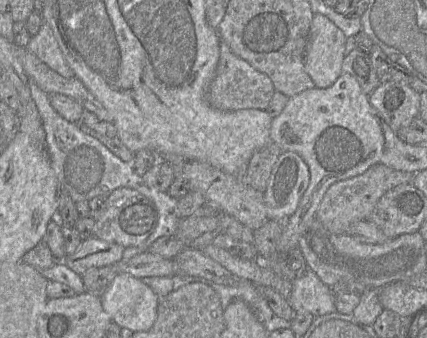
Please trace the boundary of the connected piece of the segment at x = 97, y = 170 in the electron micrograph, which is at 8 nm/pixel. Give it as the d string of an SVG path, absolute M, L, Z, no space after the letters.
M29 78L28 84L42 119L47 150L58 177L60 193L69 194L77 203L82 200L90 201L96 196L108 198L115 189L129 187L139 191L155 204L159 215L155 231L140 245L126 248L122 260L130 260L134 256L149 252L150 246L157 239L166 235L174 235L180 222L175 214L178 200L171 197L167 191L159 191L146 185L143 177L135 173L133 160L123 161L98 139L83 132L78 123L63 118L51 105L50 94L43 91Z

